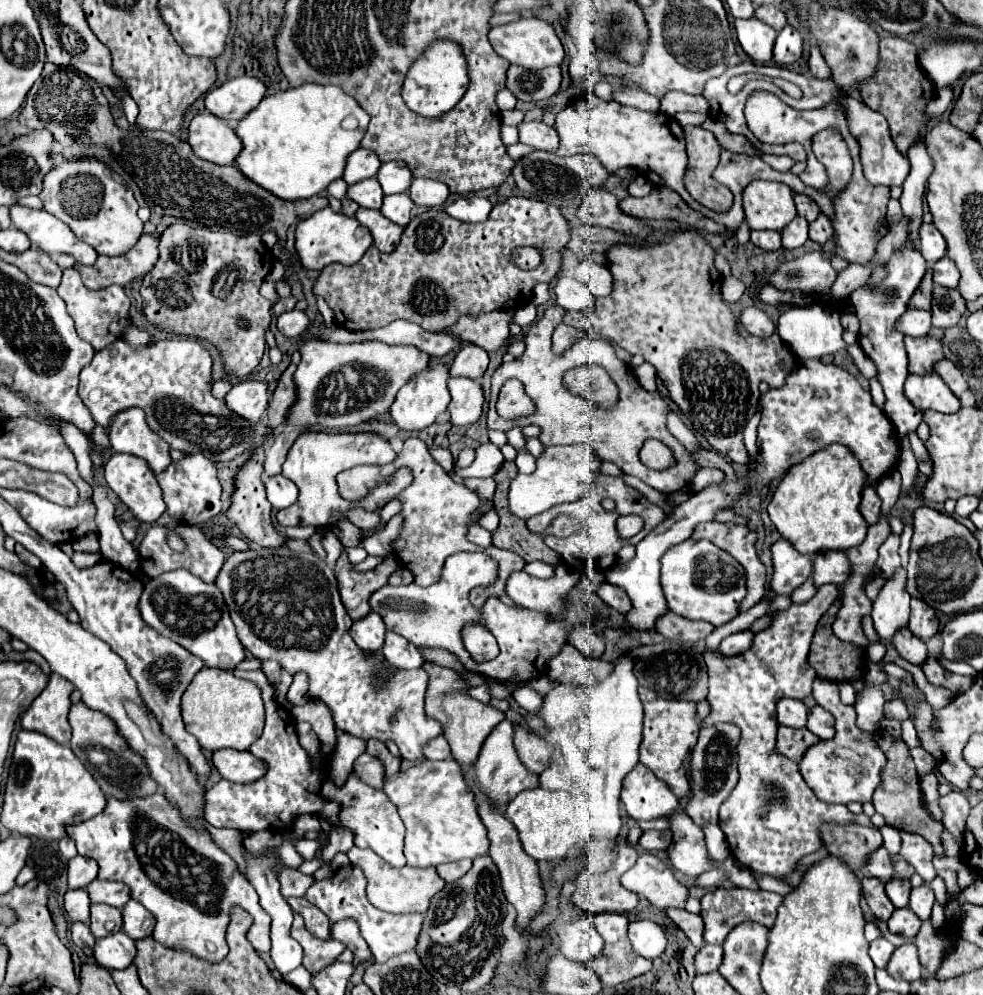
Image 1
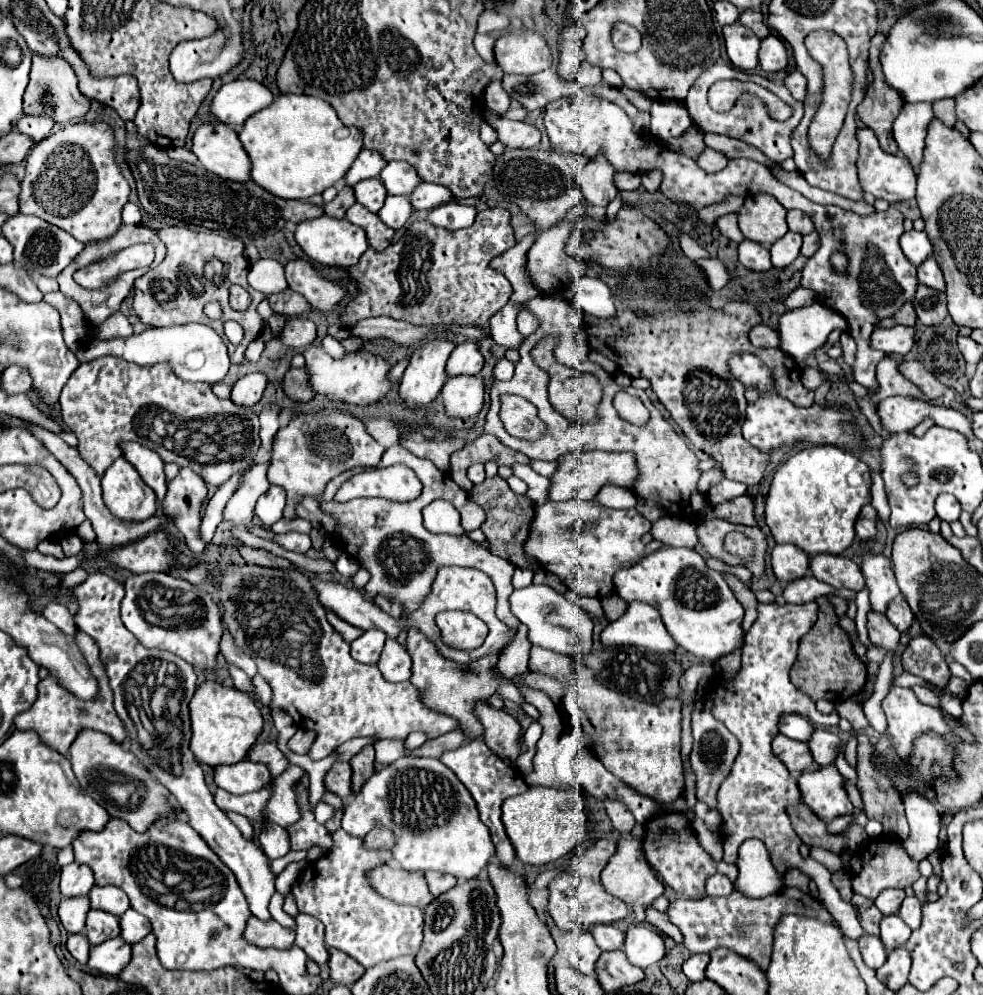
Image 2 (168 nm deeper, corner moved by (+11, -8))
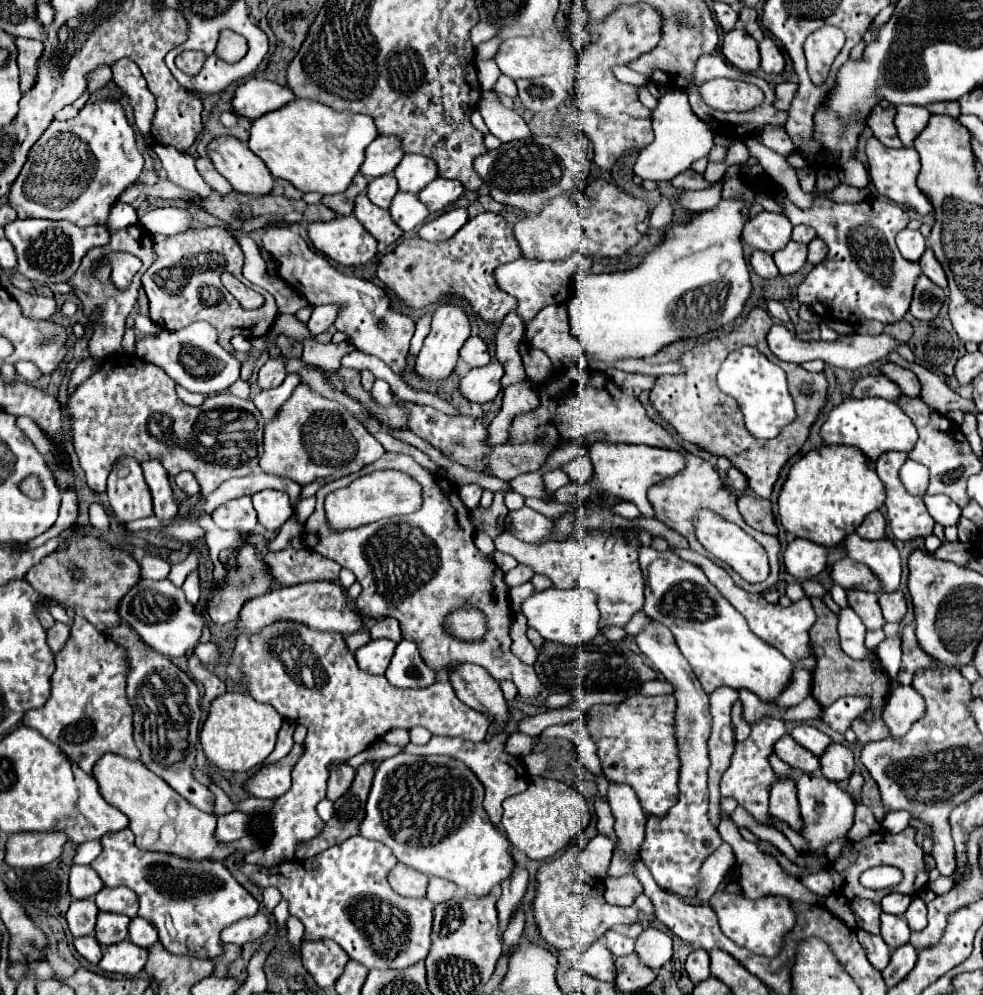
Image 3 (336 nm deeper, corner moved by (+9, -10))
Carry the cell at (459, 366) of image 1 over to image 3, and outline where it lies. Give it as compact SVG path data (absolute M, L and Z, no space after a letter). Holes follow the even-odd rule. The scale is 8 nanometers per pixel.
M471 336L463 348L459 350L459 356L471 366L471 368L479 368L485 366L489 362L489 350L487 344L479 338L479 336Z

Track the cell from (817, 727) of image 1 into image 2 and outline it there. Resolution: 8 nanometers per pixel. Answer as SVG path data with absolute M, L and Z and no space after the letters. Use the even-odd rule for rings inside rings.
M815 730L813 738L807 744L809 744L811 754L819 766L833 764L839 754L839 748L841 748L841 740L827 730Z

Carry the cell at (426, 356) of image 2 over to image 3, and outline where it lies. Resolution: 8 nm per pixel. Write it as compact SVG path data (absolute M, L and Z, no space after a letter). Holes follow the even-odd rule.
M441 306L435 310L433 314L433 320L431 320L431 332L429 336L425 338L425 344L417 356L417 362L415 362L415 372L427 380L427 382L439 382L439 380L445 380L451 376L455 364L457 364L457 358L459 358L459 348L463 346L463 342L469 338L469 318L467 314L457 308L457 306Z

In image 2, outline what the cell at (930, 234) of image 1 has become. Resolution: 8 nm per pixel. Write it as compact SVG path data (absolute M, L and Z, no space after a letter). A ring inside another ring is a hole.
M911 230L911 232L905 232L901 238L899 238L899 244L901 244L901 250L903 254L911 260L911 264L919 266L925 258L929 258L929 254L933 252L931 250L931 244L927 240L927 234L925 232L917 232L917 230Z

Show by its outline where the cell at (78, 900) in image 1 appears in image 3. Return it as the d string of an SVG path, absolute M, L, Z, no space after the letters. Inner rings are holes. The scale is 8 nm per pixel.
M85 898L85 900L73 900L65 918L69 924L71 934L77 936L89 936L93 934L95 928L95 916L97 916L97 906L93 902L93 898Z

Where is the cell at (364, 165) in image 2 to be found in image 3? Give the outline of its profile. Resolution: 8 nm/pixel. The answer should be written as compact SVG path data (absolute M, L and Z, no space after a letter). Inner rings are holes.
M377 136L367 152L365 152L365 162L361 164L361 174L365 178L377 178L383 174L391 174L395 166L401 162L403 152L401 152L401 142L395 136Z

